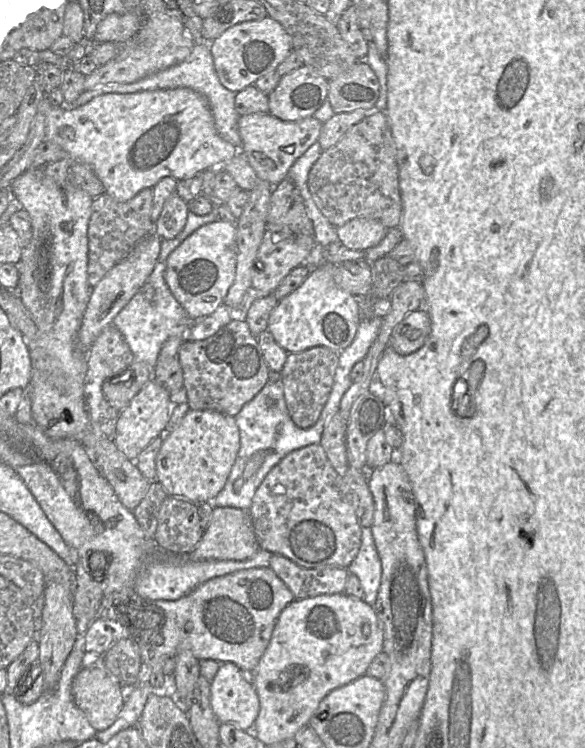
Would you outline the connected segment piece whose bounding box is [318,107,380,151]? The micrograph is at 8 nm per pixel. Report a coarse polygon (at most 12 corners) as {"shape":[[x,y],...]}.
{"shape":[[358,109],[334,114],[321,126],[322,151],[334,146],[350,127],[374,112]]}

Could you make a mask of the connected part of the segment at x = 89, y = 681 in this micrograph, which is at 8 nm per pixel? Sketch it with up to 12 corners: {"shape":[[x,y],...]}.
{"shape":[[101,666],[71,693],[97,732],[116,721],[127,690]]}

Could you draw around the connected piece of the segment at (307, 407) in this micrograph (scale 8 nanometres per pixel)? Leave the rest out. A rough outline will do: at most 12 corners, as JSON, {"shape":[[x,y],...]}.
{"shape":[[288,353],[280,374],[299,428],[319,419],[339,353]]}

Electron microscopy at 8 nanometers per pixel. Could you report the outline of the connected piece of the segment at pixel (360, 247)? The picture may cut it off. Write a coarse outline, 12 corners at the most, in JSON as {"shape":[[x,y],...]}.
{"shape":[[356,218],[336,228],[340,243],[356,251],[378,245],[380,221]]}

